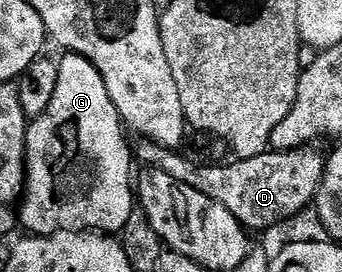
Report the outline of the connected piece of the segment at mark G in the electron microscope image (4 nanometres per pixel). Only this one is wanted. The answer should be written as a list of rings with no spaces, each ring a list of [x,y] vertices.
[[[65,52],[63,56],[64,58],[59,58],[58,61],[58,88],[54,91],[54,99],[50,99],[50,107],[46,107],[44,114],[41,117],[35,118],[28,127],[28,138],[26,139],[28,171],[26,174],[24,196],[18,205],[18,221],[23,228],[24,225],[28,228],[25,230],[29,234],[38,237],[53,237],[55,233],[87,233],[89,231],[116,235],[126,227],[126,223],[130,219],[134,208],[134,173],[132,177],[134,158],[130,148],[130,141],[124,138],[126,126],[121,121],[120,113],[110,99],[110,91],[106,89],[106,83],[102,79],[98,67],[94,67],[94,63],[90,63],[90,59],[86,59],[77,53]]]

